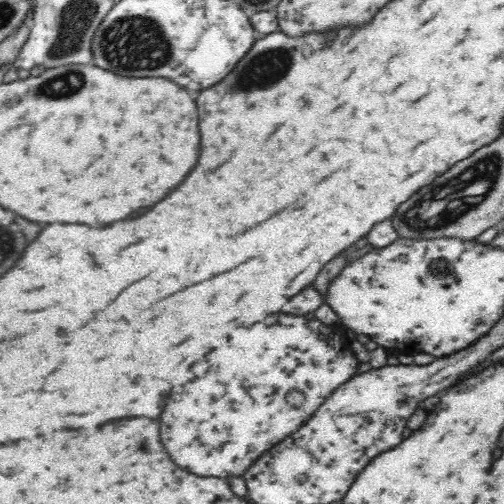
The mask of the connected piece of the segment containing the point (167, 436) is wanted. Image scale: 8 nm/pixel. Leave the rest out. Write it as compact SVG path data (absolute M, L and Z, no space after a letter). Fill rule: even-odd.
M272 314L268 318L264 318L262 322L242 330L242 332L234 332L234 336L230 336L228 344L232 348L228 350L220 350L220 356L216 358L216 366L212 372L208 372L204 378L196 378L194 382L190 382L188 386L178 386L176 392L172 396L168 396L166 400L166 408L164 408L164 414L160 416L160 436L162 436L162 442L168 450L168 454L172 456L172 460L196 474L196 476L216 476L222 480L227 480L231 477L244 479L244 474L256 464L256 461L260 460L262 456L267 455L267 450L275 447L275 444L282 442L288 438L288 435L293 435L303 424L306 424L311 416L320 408L320 405L326 400L332 392L334 392L341 384L347 383L354 375L356 375L356 368L359 366L358 359L356 359L355 350L352 348L354 342L357 342L355 337L349 336L348 328L344 325L338 324L325 324L319 319L308 320L301 316L286 316L286 314ZM290 390L300 390L304 392L304 402L302 406L288 406L286 404L286 396Z

